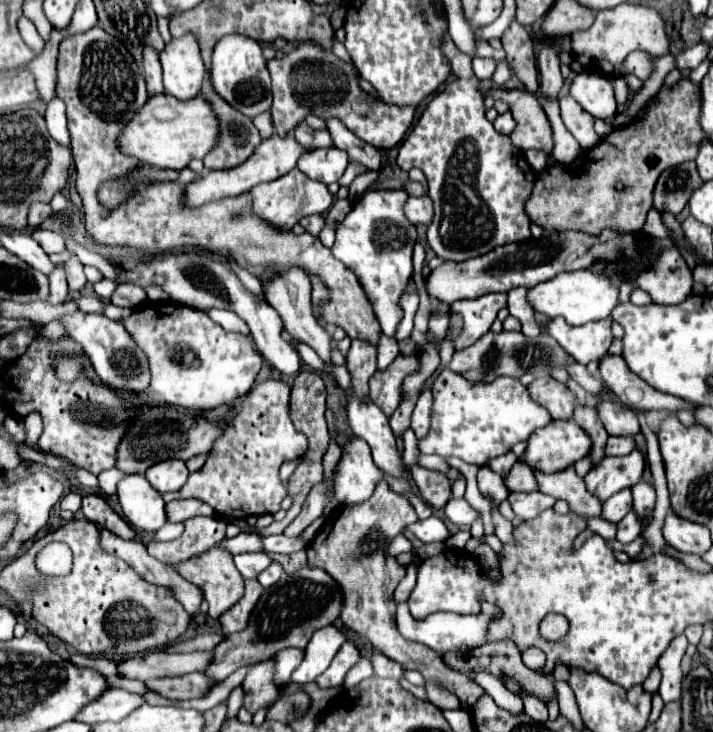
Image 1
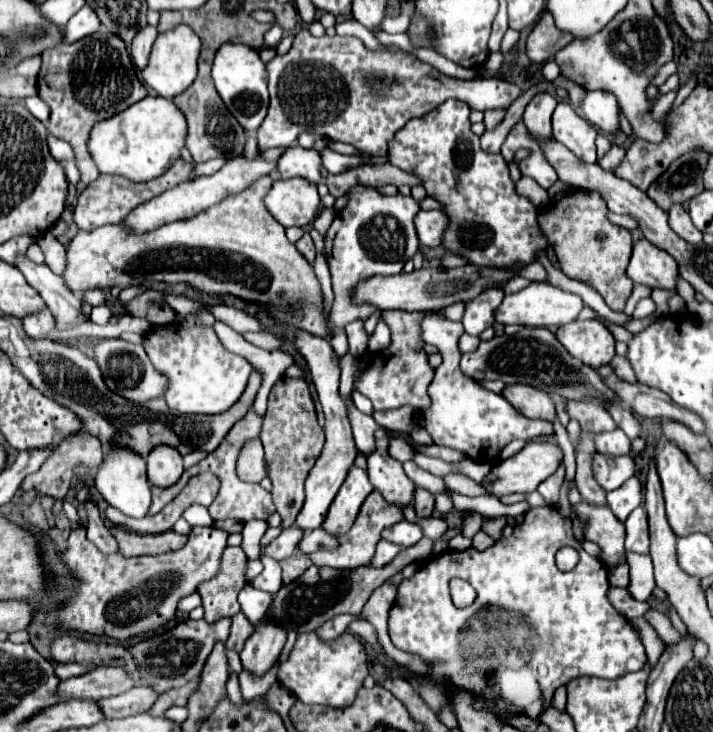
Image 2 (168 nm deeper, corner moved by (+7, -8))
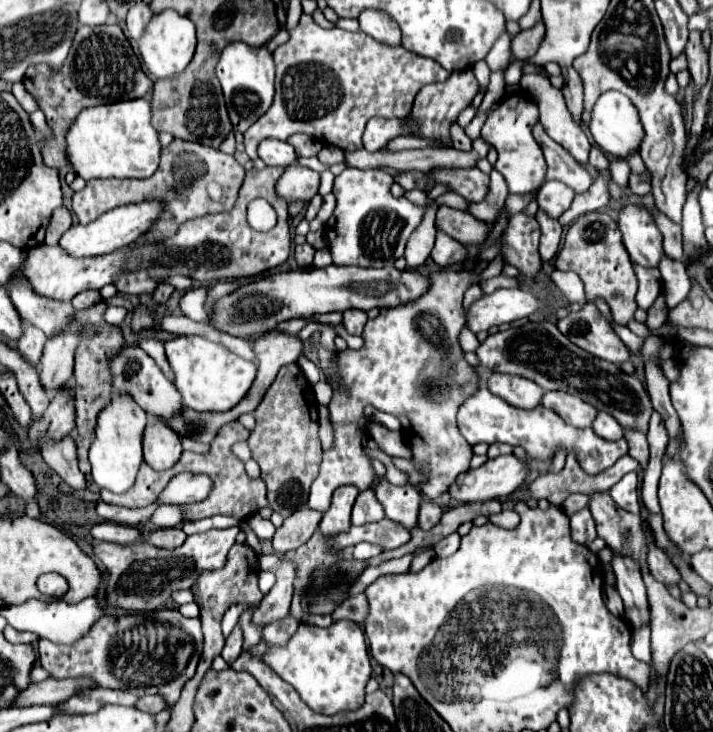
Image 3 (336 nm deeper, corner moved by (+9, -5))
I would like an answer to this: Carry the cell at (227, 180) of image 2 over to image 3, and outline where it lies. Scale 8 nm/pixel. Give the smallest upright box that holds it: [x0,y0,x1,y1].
[58,201,164,257]

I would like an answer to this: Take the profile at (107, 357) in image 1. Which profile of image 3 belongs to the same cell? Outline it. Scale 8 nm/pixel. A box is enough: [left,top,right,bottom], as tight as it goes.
[110,347,184,419]

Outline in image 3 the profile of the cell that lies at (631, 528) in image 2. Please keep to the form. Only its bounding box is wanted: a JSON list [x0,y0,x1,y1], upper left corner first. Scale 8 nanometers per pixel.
[648,541,680,585]

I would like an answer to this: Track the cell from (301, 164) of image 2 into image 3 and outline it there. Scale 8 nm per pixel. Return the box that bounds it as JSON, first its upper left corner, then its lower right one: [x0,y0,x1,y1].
[258,139,298,167]

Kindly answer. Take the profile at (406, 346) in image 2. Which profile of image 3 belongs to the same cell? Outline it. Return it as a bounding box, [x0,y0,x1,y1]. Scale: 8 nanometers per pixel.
[328,261,504,499]

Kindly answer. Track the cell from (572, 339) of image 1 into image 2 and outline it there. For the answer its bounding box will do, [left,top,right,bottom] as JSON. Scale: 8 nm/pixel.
[556,320,616,368]

